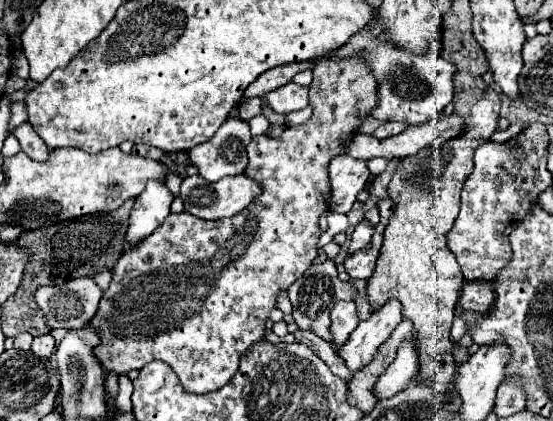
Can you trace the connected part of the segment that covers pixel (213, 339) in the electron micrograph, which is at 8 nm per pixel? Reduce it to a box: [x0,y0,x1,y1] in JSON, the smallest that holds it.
[91,56,377,394]

